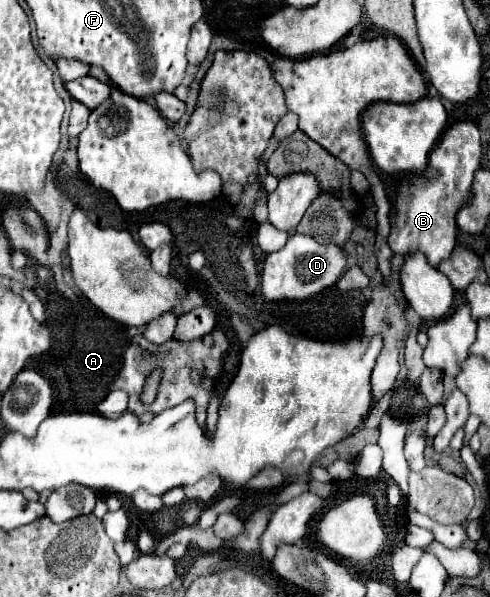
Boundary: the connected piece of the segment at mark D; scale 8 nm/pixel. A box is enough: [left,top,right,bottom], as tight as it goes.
[261,233,347,301]

